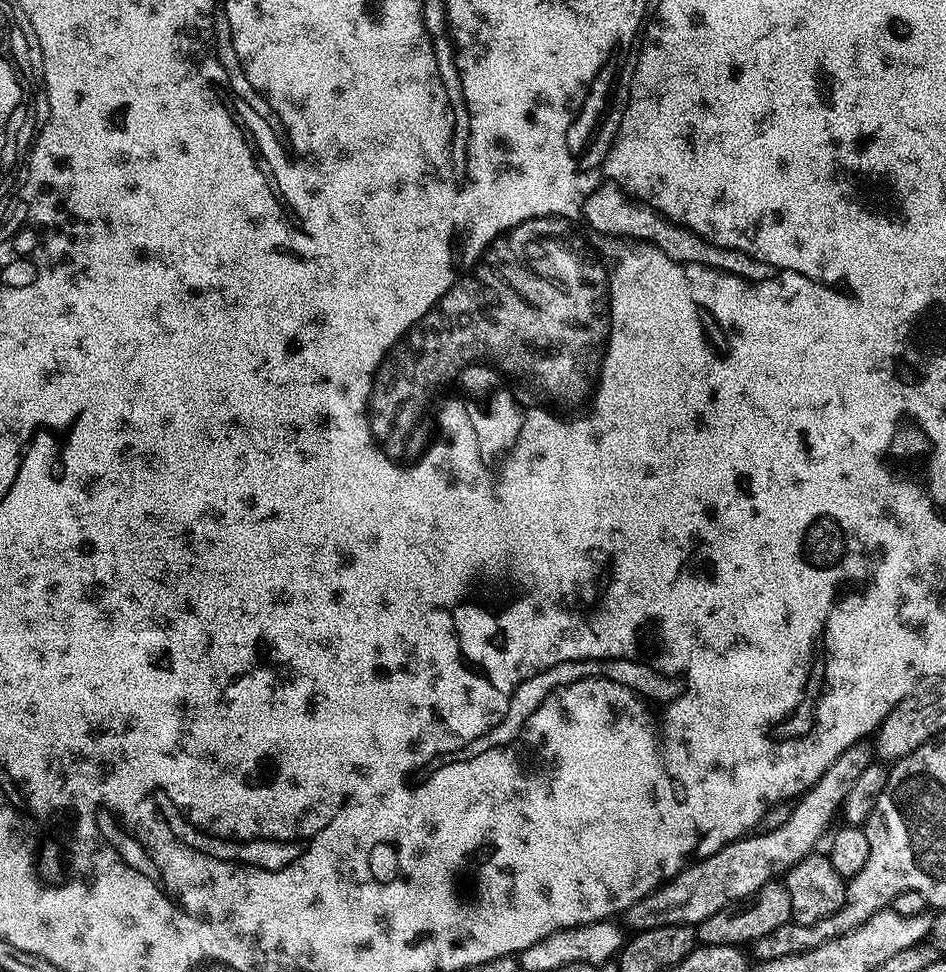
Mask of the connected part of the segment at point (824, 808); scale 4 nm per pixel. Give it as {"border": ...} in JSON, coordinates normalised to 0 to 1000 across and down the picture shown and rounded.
{"border":[[[910,763],[894,771],[867,797],[867,803],[840,824],[841,832],[834,834],[821,852],[783,860],[775,868],[768,868],[745,885],[728,889],[716,901],[703,905],[687,926],[693,933],[692,950],[738,953],[744,947],[760,943],[764,939],[761,937],[768,930],[777,931],[798,922],[808,908],[828,902],[848,883],[859,880],[862,872],[858,871],[870,862],[871,855],[873,860],[881,851],[879,843],[883,840],[885,843],[892,823],[899,817],[899,809],[903,809],[903,805],[907,805],[907,796],[911,796],[911,792],[923,785],[923,771],[915,766],[916,764]]]}

